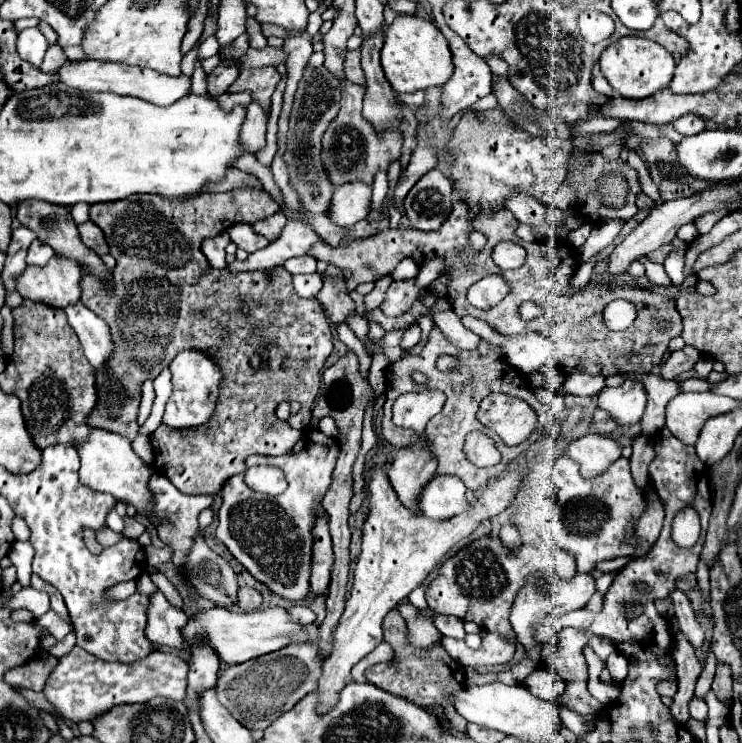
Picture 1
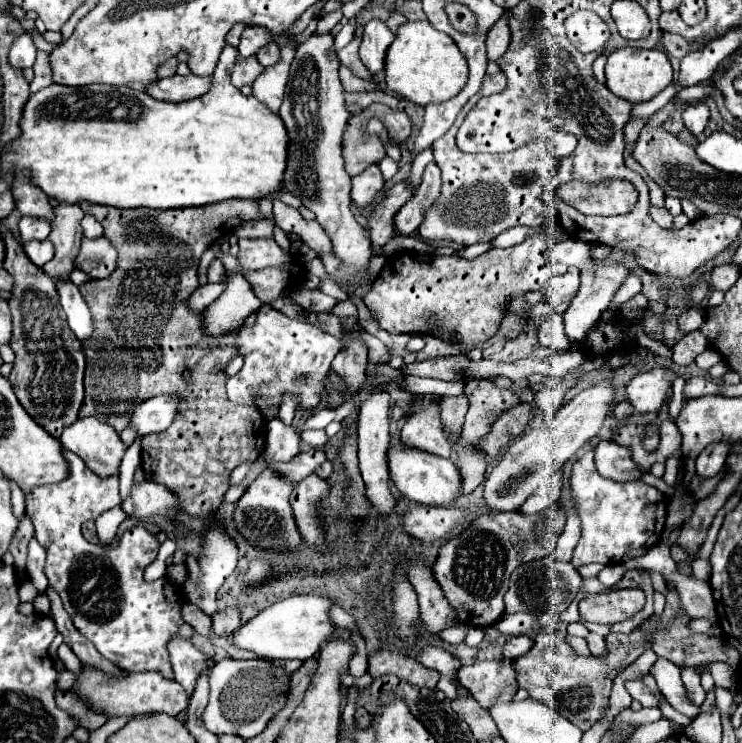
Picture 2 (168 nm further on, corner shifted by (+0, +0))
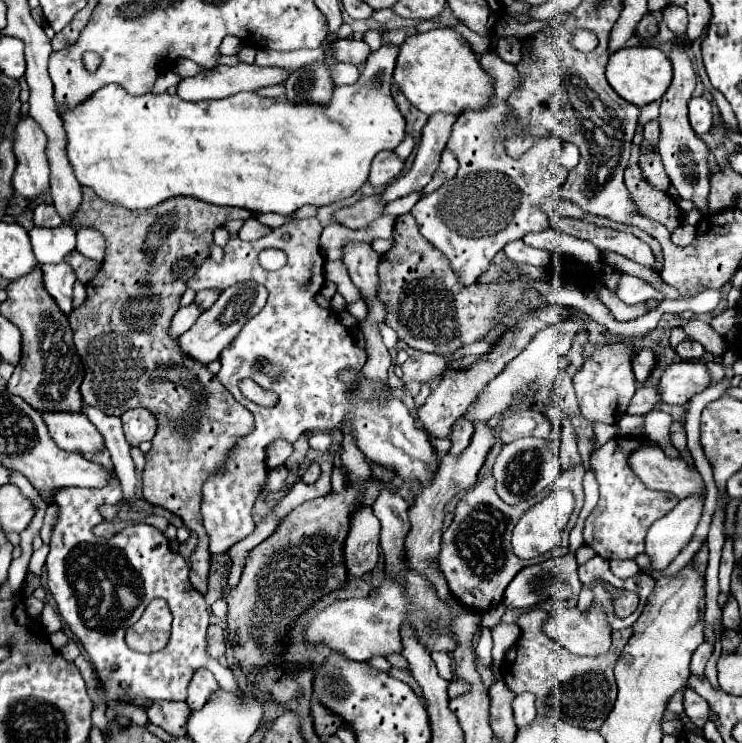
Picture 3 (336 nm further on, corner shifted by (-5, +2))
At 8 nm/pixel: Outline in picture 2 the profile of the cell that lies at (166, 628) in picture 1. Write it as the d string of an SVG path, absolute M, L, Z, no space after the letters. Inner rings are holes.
M174 635L166 647L174 677L182 683L182 687L190 695L190 689L194 689L194 677L202 671L202 665L206 665L204 657L188 639L180 635Z

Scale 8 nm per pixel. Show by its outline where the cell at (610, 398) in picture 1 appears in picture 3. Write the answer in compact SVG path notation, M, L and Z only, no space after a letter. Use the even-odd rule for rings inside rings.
M681 361L663 371L659 381L661 401L669 405L685 405L689 399L711 385L711 375L705 361Z

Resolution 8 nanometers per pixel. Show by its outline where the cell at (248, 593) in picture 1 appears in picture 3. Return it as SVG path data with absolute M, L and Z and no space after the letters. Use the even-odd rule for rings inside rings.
M209 625L209 631L207 631L207 653L213 657L213 659L219 659L225 655L225 633L219 625Z

